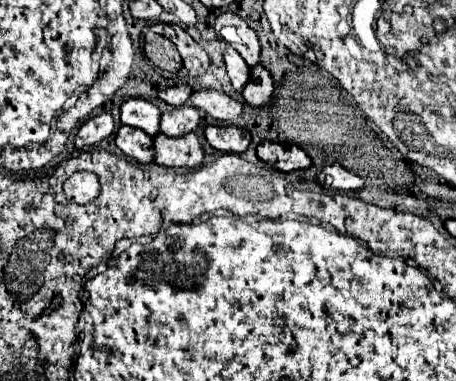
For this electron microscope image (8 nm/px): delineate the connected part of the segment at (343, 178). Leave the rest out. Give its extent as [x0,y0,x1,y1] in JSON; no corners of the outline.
[318,164,364,192]

